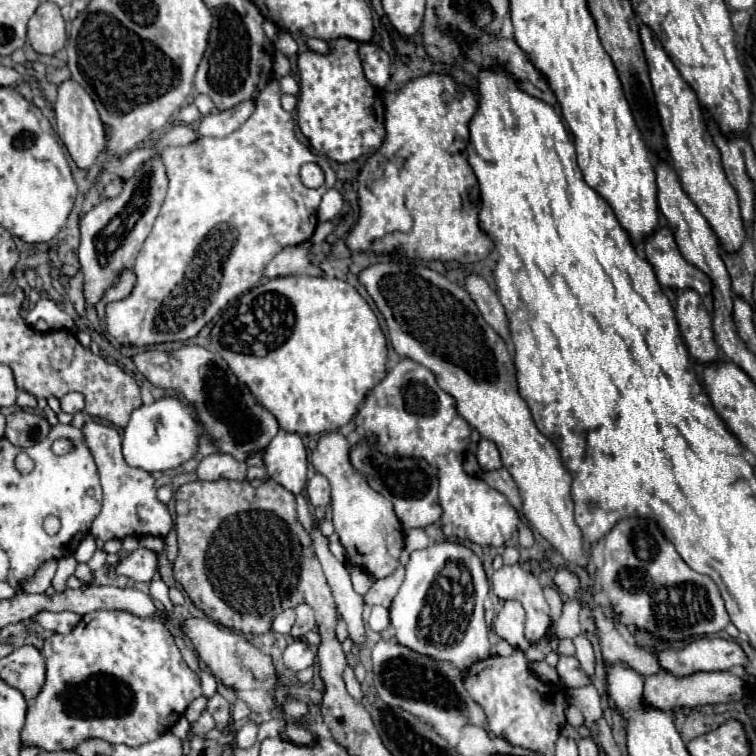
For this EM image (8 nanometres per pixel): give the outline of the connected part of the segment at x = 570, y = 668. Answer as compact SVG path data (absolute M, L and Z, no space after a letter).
M560 654L556 670L558 670L560 678L564 680L566 688L578 688L578 686L584 686L590 682L590 678L584 674L576 656L562 656Z

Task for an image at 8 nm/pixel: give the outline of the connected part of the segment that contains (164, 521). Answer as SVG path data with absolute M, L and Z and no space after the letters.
M86 422L82 428L84 436L86 436L86 446L90 448L94 462L98 466L98 474L100 474L100 482L102 482L102 490L104 490L104 500L102 500L102 510L98 514L98 518L94 520L90 534L96 538L112 540L112 538L124 538L124 536L136 536L140 538L142 534L152 534L152 536L166 536L174 522L172 516L166 508L166 504L158 502L156 498L156 488L154 488L154 478L140 470L140 468L132 468L124 462L122 456L122 438L118 434L118 430L114 426L104 426L100 422Z

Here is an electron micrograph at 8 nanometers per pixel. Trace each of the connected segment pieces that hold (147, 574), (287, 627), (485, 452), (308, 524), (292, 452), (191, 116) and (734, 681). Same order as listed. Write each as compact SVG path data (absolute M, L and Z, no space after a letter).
M138 548L114 564L118 576L132 578L134 582L150 582L158 570L158 556L146 548Z
M292 608L282 610L282 612L274 618L274 622L272 622L272 630L278 632L278 634L288 636L290 630L292 630L292 626L294 626L294 620L296 620L296 614L294 614Z
M482 438L478 442L476 458L478 458L478 464L480 464L482 470L500 470L502 468L502 460L500 460L498 448L496 448L496 444L492 440Z
M298 496L298 498L296 498L296 504L298 504L298 520L300 520L300 524L302 524L308 532L312 532L314 526L316 526L316 518L312 516L312 512L310 512L310 508L308 508L306 498L304 498L304 496Z
M280 430L264 452L264 464L270 478L288 488L294 496L304 490L308 458L300 434Z
M188 104L188 106L184 106L184 108L180 110L178 120L184 122L184 124L194 124L194 122L200 120L200 112L198 112L198 108L196 108L194 104Z
M658 670L656 674L646 678L644 686L644 700L652 704L654 708L672 712L678 708L696 708L702 704L718 704L718 702L732 702L732 700L744 700L746 692L746 680L740 676L734 676L730 672L694 672L690 676L674 676L668 670Z

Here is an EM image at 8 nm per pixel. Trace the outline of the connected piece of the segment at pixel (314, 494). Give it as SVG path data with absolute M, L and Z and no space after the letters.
M314 474L306 486L308 500L312 506L328 506L330 504L330 484L322 474Z

